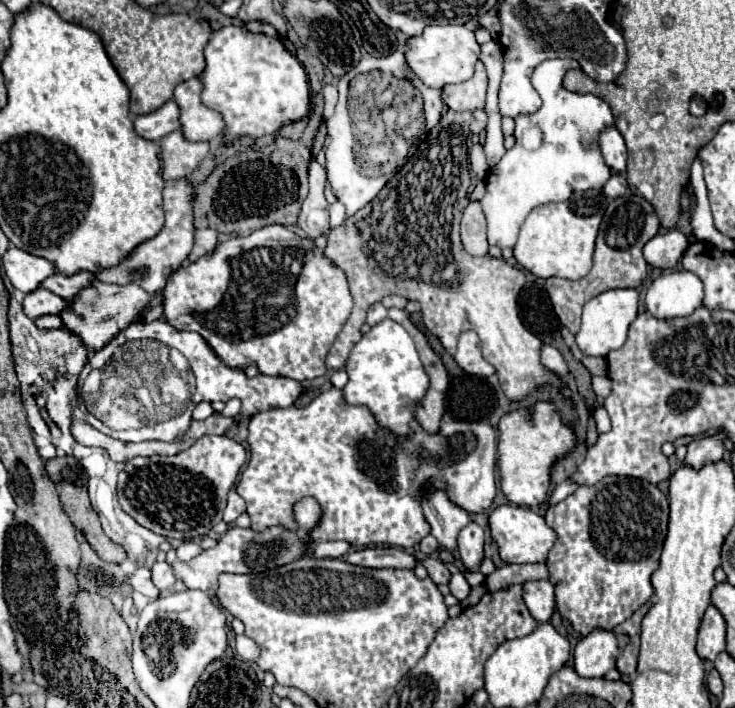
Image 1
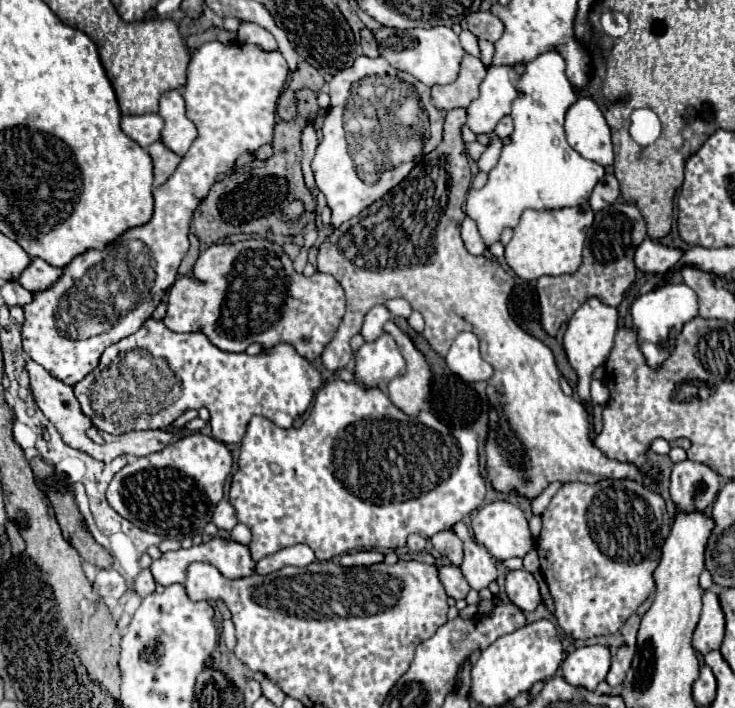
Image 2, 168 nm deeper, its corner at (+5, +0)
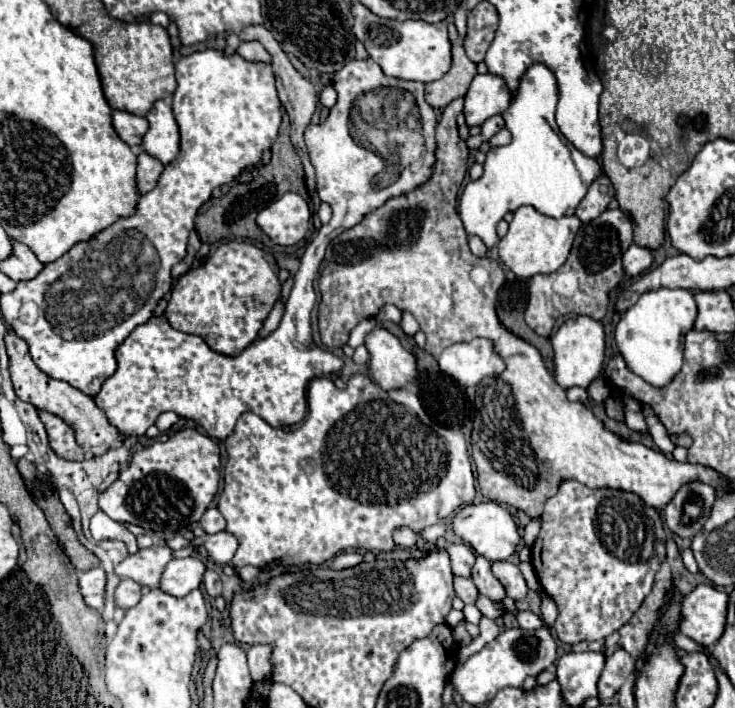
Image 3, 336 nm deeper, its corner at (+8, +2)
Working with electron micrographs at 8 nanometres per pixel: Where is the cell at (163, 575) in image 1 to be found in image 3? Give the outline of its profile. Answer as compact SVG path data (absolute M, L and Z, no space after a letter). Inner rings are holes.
M121 580L115 590L115 602L119 608L131 608L141 600L141 584L135 580Z

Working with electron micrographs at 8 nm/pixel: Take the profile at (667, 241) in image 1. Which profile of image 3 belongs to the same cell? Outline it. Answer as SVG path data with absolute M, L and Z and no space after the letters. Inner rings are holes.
M631 244L629 250L623 254L623 268L629 276L639 276L647 268L651 268L651 264L653 264L653 254L645 246Z

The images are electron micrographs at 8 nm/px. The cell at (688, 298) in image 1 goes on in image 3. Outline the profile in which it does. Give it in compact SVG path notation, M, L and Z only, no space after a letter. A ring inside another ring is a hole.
M659 288L645 292L619 320L615 340L629 370L653 386L665 386L683 364L683 336L693 328L697 306L693 292L685 288Z

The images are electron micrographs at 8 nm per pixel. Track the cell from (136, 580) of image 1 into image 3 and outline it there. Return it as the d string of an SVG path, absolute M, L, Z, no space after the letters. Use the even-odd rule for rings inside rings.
M99 566L79 574L81 594L91 608L97 608L97 610L103 608L103 604L105 604L105 584L107 584L107 574Z

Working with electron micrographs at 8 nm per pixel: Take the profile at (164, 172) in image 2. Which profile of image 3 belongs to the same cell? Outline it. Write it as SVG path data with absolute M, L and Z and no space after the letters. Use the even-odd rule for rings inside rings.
M139 152L137 158L139 158L137 186L139 186L139 192L145 194L157 186L157 180L163 172L163 164L155 156L149 156L147 152Z

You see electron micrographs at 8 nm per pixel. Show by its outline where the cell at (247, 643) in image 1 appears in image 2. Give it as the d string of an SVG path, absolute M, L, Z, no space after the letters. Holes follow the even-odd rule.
M224 620L224 628L222 628L222 640L224 640L224 644L226 644L226 648L230 648L230 650L234 650L234 646L236 646L236 636L234 636L234 624L232 624L232 620Z

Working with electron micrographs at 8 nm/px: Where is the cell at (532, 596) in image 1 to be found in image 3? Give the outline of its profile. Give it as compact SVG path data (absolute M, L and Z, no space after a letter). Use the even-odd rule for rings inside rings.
M507 560L503 562L493 562L493 574L497 576L497 580L505 586L505 592L509 598L513 598L515 602L525 600L527 596L527 582L523 578L523 574L519 572L519 568Z

